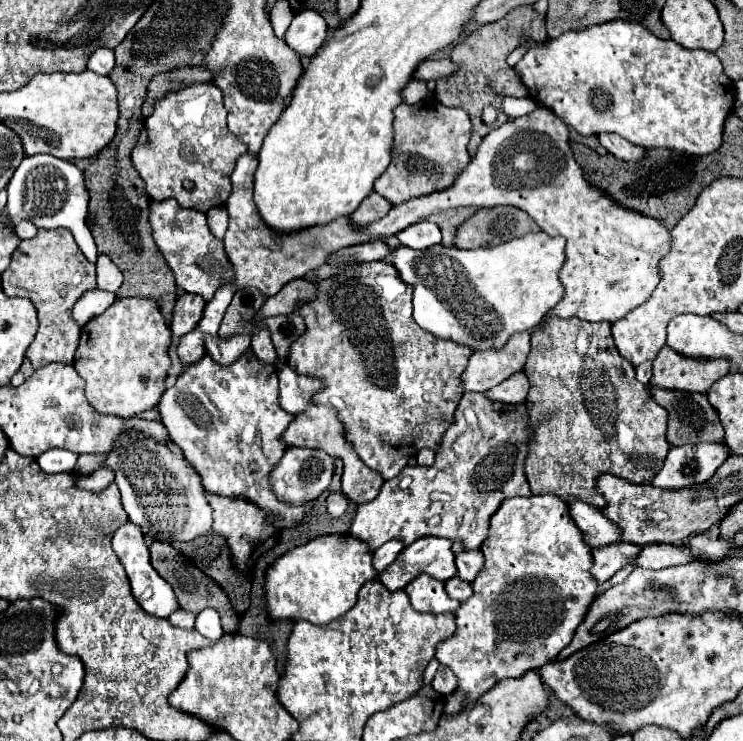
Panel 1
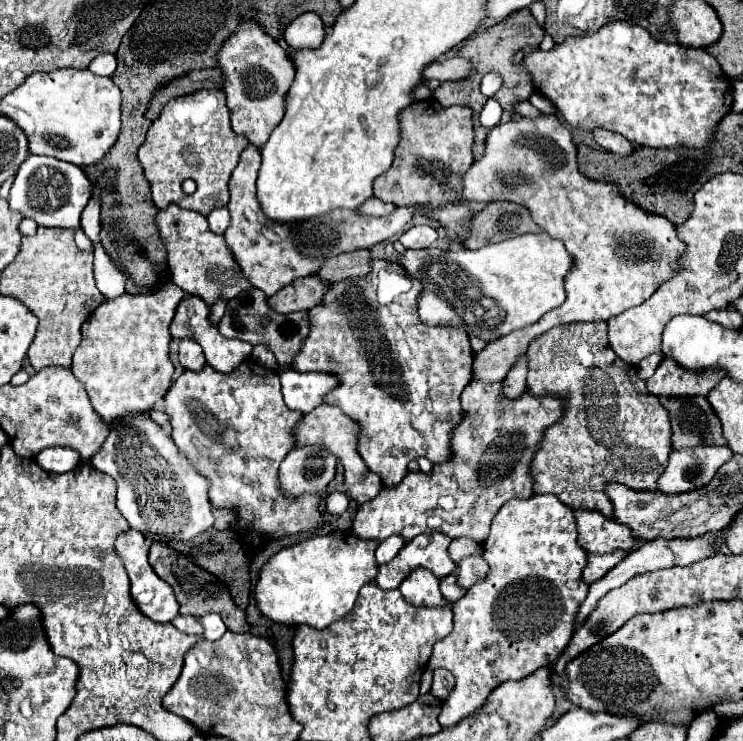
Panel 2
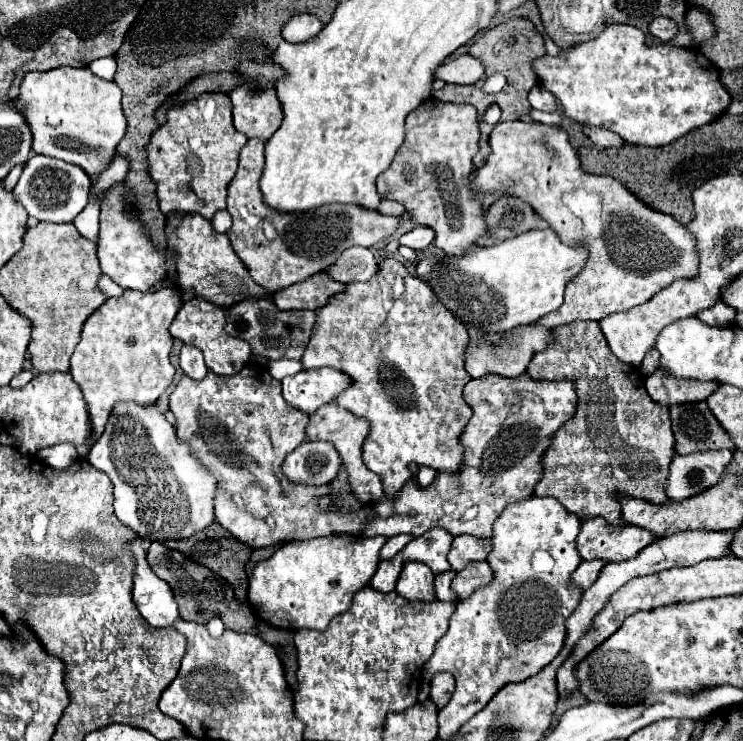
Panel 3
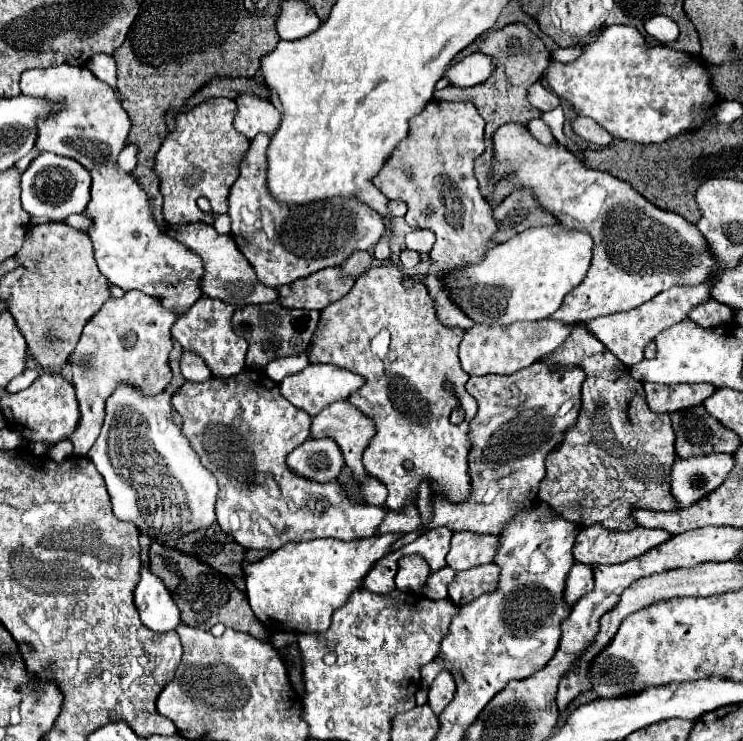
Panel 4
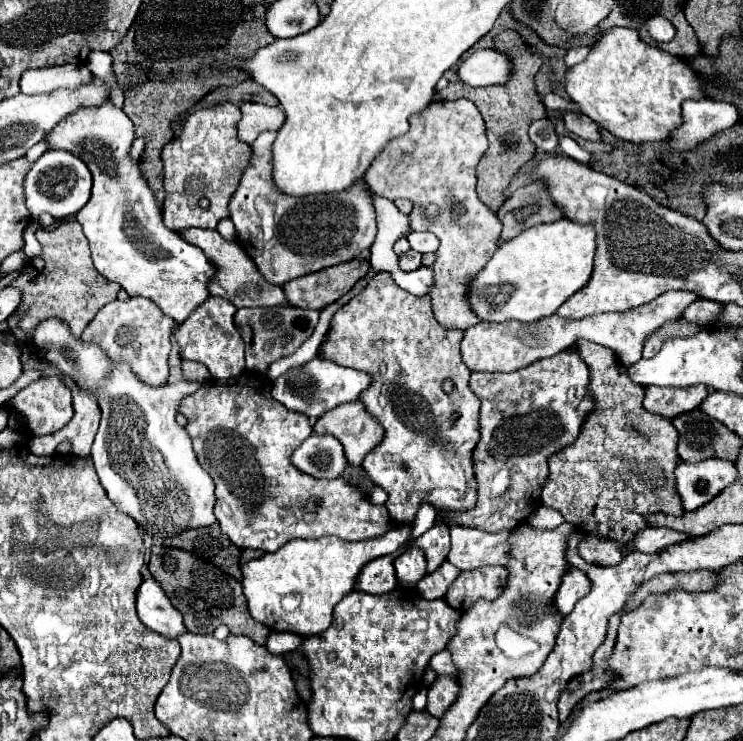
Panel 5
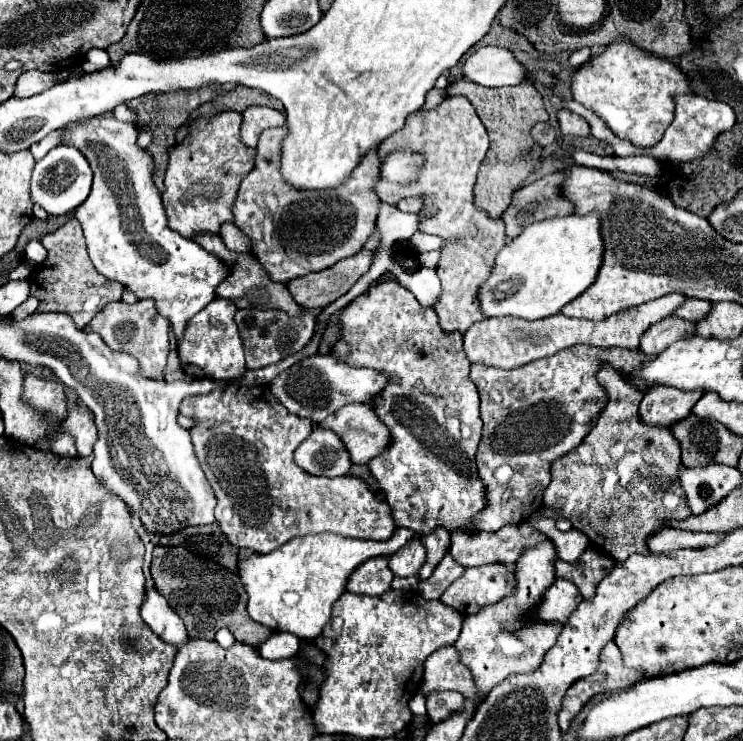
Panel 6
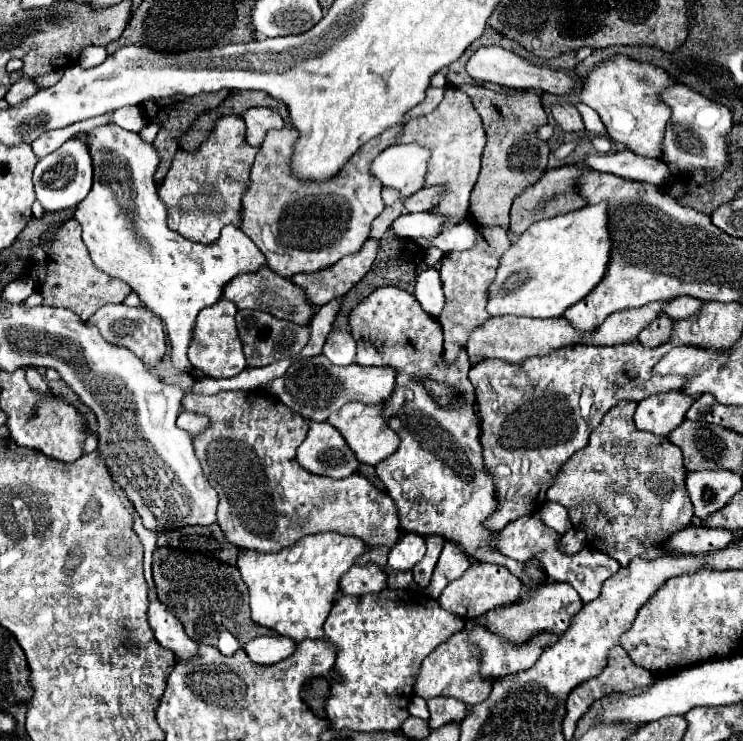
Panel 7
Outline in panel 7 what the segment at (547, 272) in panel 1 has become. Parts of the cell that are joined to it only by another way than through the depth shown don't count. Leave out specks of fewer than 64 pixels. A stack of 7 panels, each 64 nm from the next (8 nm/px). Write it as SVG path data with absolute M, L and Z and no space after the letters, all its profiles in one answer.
M606 204L584 206L570 214L540 220L532 224L524 234L520 234L500 258L496 280L488 288L486 312L490 316L514 314L526 318L558 318L568 306L582 300L602 280L608 266L608 256L610 238L606 228Z

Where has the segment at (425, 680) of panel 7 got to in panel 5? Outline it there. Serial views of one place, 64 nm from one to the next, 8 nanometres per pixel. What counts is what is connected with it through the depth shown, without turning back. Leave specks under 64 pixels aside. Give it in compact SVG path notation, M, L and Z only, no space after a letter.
M442 650L442 652L434 654L432 660L430 660L430 668L436 674L448 674L448 676L456 676L458 674L458 670L452 664L452 658L450 658L450 652L448 650Z

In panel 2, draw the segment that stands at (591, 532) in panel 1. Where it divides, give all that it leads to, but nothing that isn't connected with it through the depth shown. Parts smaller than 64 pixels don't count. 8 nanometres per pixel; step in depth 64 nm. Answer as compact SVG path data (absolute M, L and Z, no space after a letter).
M574 510L576 522L578 522L578 542L584 550L606 554L616 548L624 550L636 550L642 542L636 540L628 526L618 524L612 518L606 518L604 514L596 510Z

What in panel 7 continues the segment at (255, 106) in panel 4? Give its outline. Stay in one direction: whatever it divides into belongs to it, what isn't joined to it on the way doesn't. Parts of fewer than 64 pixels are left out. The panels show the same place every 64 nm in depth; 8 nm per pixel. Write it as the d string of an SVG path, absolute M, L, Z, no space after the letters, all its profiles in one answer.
M250 108L242 118L246 122L246 140L252 146L260 146L270 128L284 126L284 120L272 108Z

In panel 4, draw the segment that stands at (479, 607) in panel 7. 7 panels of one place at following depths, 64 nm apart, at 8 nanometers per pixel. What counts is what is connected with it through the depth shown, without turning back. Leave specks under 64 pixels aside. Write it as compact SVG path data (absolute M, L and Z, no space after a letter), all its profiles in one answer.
M484 564L484 566L476 566L464 572L458 572L456 578L452 580L448 594L450 600L458 606L468 604L472 598L484 594L484 592L492 592L496 590L498 584L498 566L496 564Z

